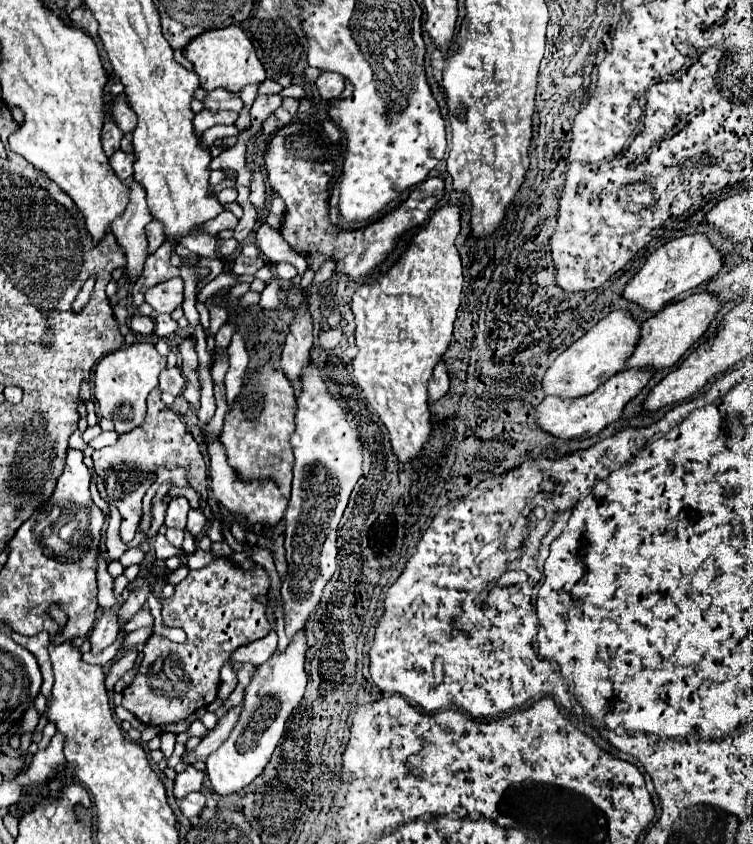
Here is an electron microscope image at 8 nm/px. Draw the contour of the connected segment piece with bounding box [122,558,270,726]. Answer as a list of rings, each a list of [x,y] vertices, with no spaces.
[[[218,558],[206,568],[190,570],[162,608],[164,624],[182,628],[188,638],[184,644],[156,634],[148,638],[144,662],[132,684],[124,690],[122,706],[146,726],[166,726],[186,720],[198,708],[214,702],[220,686],[220,668],[240,646],[260,640],[270,632],[266,604],[258,602],[258,596],[268,594],[268,588],[270,580],[262,566],[254,572],[244,572],[228,558]]]

